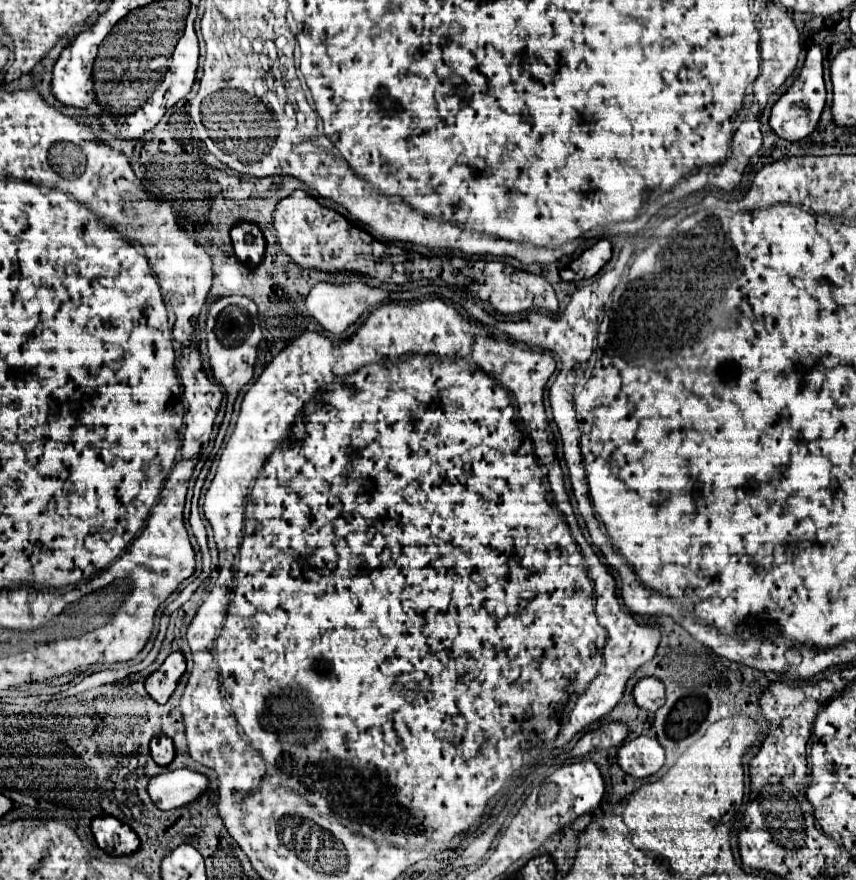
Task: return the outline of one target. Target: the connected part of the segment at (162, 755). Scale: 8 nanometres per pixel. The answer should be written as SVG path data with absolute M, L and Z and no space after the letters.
M166 735L154 737L154 739L150 741L150 755L152 755L152 759L154 759L158 765L162 765L162 767L170 765L172 759L174 759L172 739L168 739Z

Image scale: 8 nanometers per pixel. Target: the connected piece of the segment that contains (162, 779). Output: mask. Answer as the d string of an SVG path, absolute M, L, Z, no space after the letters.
M176 769L152 777L148 783L148 795L158 809L176 809L194 801L206 787L208 779L202 773Z

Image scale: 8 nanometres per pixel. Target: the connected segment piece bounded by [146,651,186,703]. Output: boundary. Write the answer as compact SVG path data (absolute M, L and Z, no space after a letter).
M180 651L168 655L168 659L162 663L162 667L158 671L154 671L152 675L148 675L148 679L146 679L148 695L156 703L166 703L170 699L170 695L174 693L184 671L186 671L184 655Z

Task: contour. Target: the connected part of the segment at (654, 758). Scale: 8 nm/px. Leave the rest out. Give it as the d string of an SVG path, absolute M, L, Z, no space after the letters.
M642 735L618 749L618 763L628 775L644 779L658 773L664 765L664 749L658 745L658 739Z

